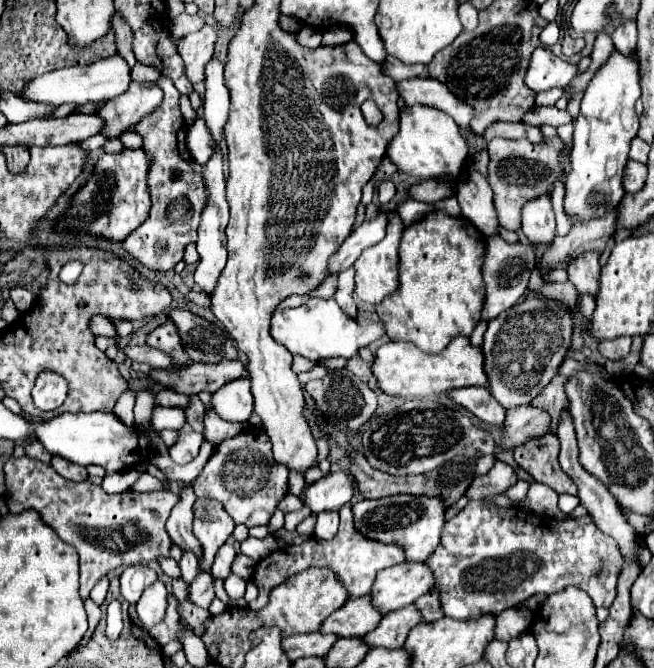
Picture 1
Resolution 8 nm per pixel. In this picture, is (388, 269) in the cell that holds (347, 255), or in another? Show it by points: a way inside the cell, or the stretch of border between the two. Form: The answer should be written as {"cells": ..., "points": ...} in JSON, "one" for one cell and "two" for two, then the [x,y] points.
{"cells":"two","points":[[353,266],[354,262],[362,255],[366,248],[371,248],[384,239],[390,213]]}

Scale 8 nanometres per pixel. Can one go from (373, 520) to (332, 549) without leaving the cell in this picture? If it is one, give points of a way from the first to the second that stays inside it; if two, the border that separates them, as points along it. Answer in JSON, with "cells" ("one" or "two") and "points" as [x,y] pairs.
{"cells":"two","points":[[352,506],[355,527],[372,540],[379,540],[389,545],[397,544],[399,547],[402,547],[405,552],[406,561]]}

